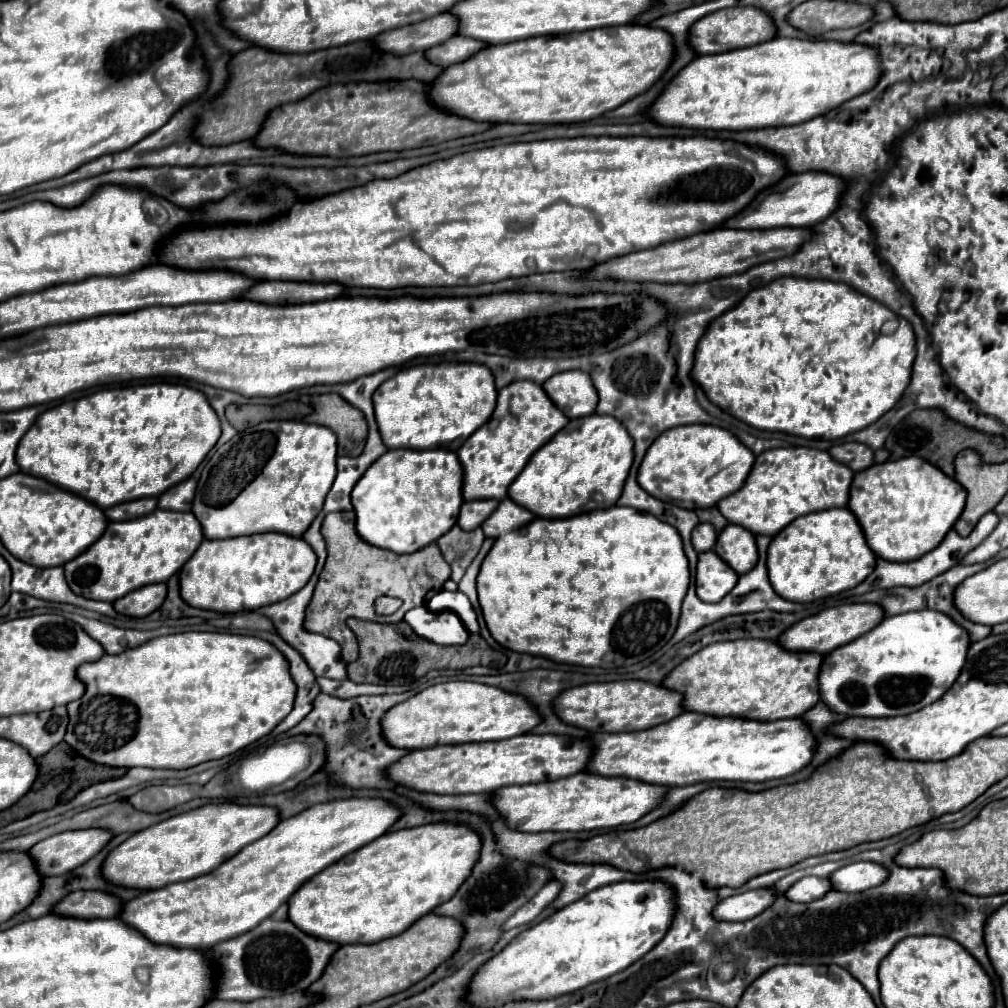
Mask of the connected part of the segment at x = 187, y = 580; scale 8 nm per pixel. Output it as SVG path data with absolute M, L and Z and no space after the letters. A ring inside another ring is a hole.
M257 533L233 539L205 539L181 569L181 597L191 607L217 613L255 611L297 593L315 571L317 555L307 541L285 533Z

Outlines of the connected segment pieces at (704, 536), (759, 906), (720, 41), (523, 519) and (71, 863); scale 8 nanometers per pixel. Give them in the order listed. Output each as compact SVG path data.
M699 523L695 529L693 529L693 547L697 553L703 553L703 551L711 551L715 547L715 537L717 537L717 531L713 525L707 525L707 523Z
M765 887L765 889L753 889L741 895L727 897L719 901L719 905L715 907L715 917L723 921L747 921L763 913L763 909L769 909L771 901L777 899L777 895L779 893L775 889Z
M723 9L719 13L711 13L711 17L699 19L691 27L689 43L693 45L697 55L707 55L707 53L725 53L731 49L751 47L773 37L775 37L775 25L771 25L771 21L767 21L767 15L759 13L759 9Z
M509 497L503 499L499 503L499 507L495 509L495 513L481 525L481 529L485 531L485 537L493 537L497 539L503 533L509 533L529 521L533 521L535 515L527 509L523 509L521 505L517 505L515 501L511 501Z
M107 829L65 831L31 847L29 855L37 861L39 873L43 877L53 877L69 873L75 867L87 863L111 839L113 837L107 833Z

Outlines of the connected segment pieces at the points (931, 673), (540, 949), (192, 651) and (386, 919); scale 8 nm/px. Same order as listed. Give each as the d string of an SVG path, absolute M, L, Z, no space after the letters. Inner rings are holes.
M923 609L923 613L885 617L863 637L825 655L819 673L821 699L833 711L849 717L895 717L915 713L951 689L965 665L969 647L969 633L951 617L945 617L945 613ZM857 667L863 667L865 675L857 675Z
M623 881L599 887L517 935L475 973L469 999L475 1005L495 1007L505 1001L549 999L583 989L649 953L667 935L673 917L675 889L667 889L663 881Z
M179 633L179 635L167 635L157 637L147 643L143 643L139 649L127 649L127 653L119 655L103 655L95 663L83 663L77 669L77 677L87 685L87 693L79 699L67 705L69 709L69 727L65 741L83 757L111 765L111 767L159 767L159 769L187 769L193 765L199 765L203 761L221 759L227 757L257 739L269 735L287 713L291 713L291 705L295 701L295 681L287 677L287 661L283 661L283 653L275 649L275 645L251 637L251 635L237 635L237 633Z
M439 821L385 833L301 885L289 899L289 921L313 937L335 941L339 945L377 943L403 933L407 927L419 921L419 917L431 913L435 905L449 901L449 897L455 895L455 889L463 885L463 877L471 873L475 857L479 857L479 835L463 823Z

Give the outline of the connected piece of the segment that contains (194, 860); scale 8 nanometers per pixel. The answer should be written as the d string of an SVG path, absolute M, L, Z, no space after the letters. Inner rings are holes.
M209 803L131 835L107 855L103 877L115 885L135 889L159 889L177 881L195 879L211 873L243 847L271 833L275 823L279 825L279 817L275 817L275 809L269 809L269 805Z

